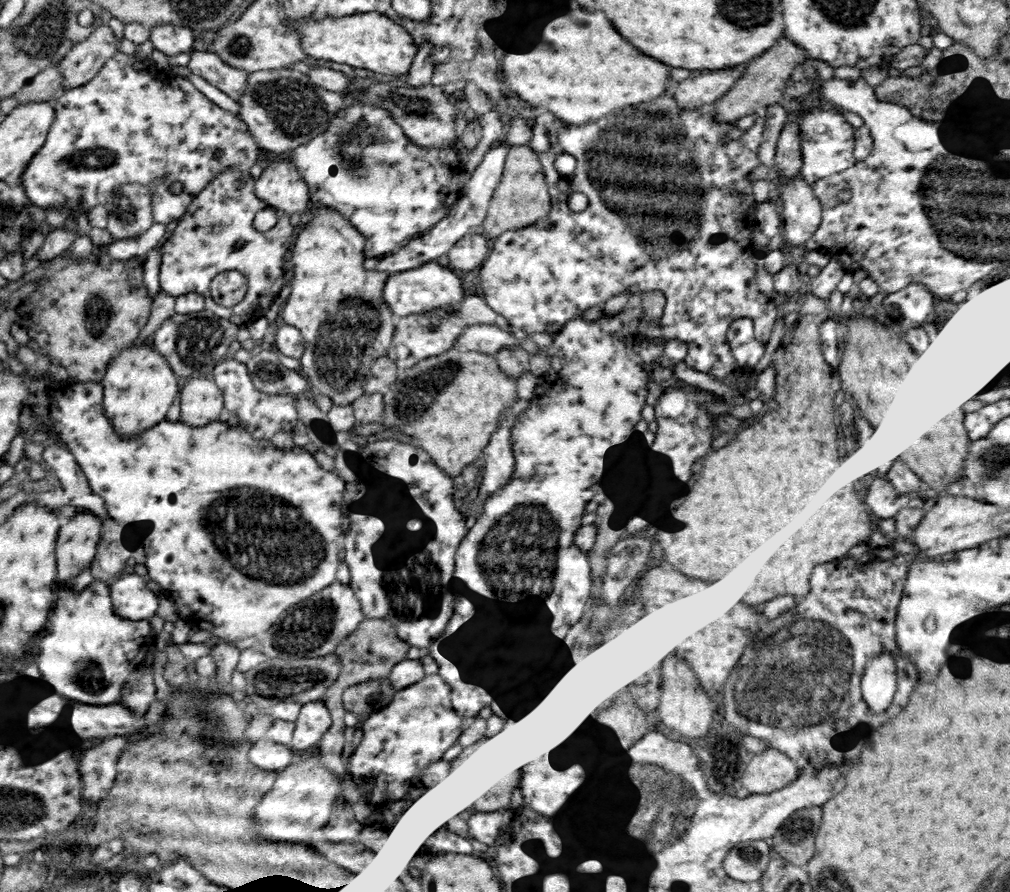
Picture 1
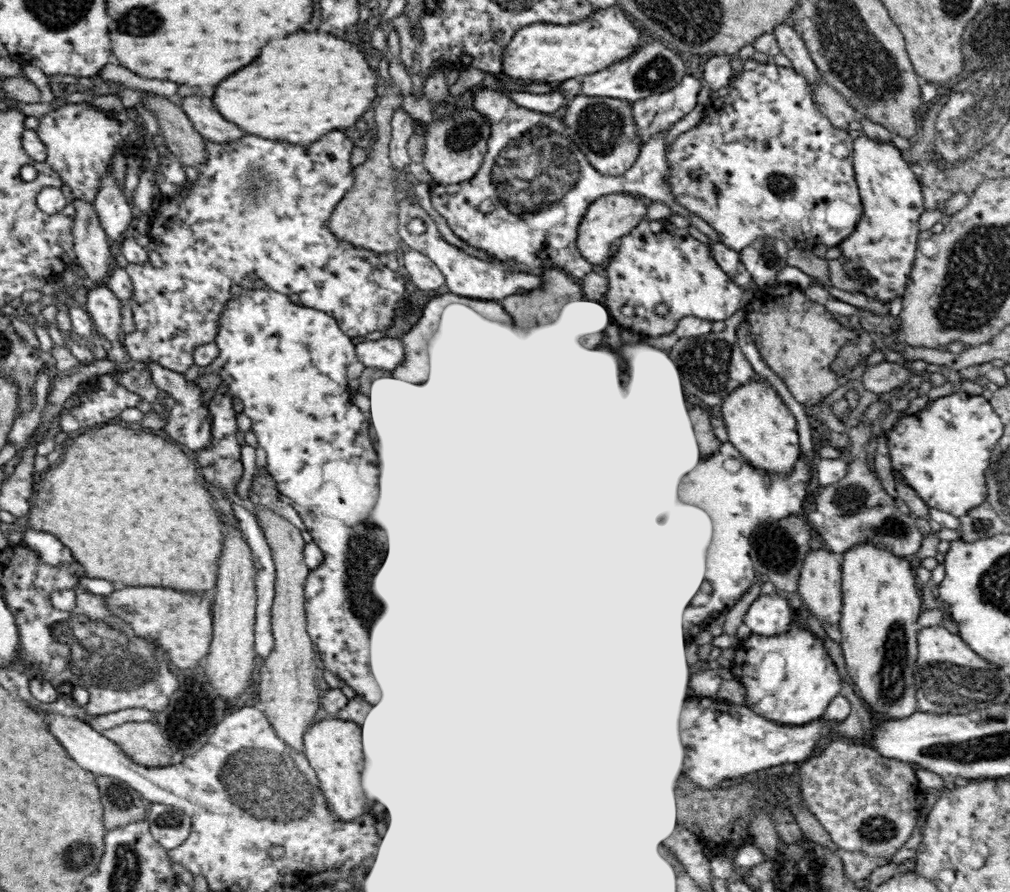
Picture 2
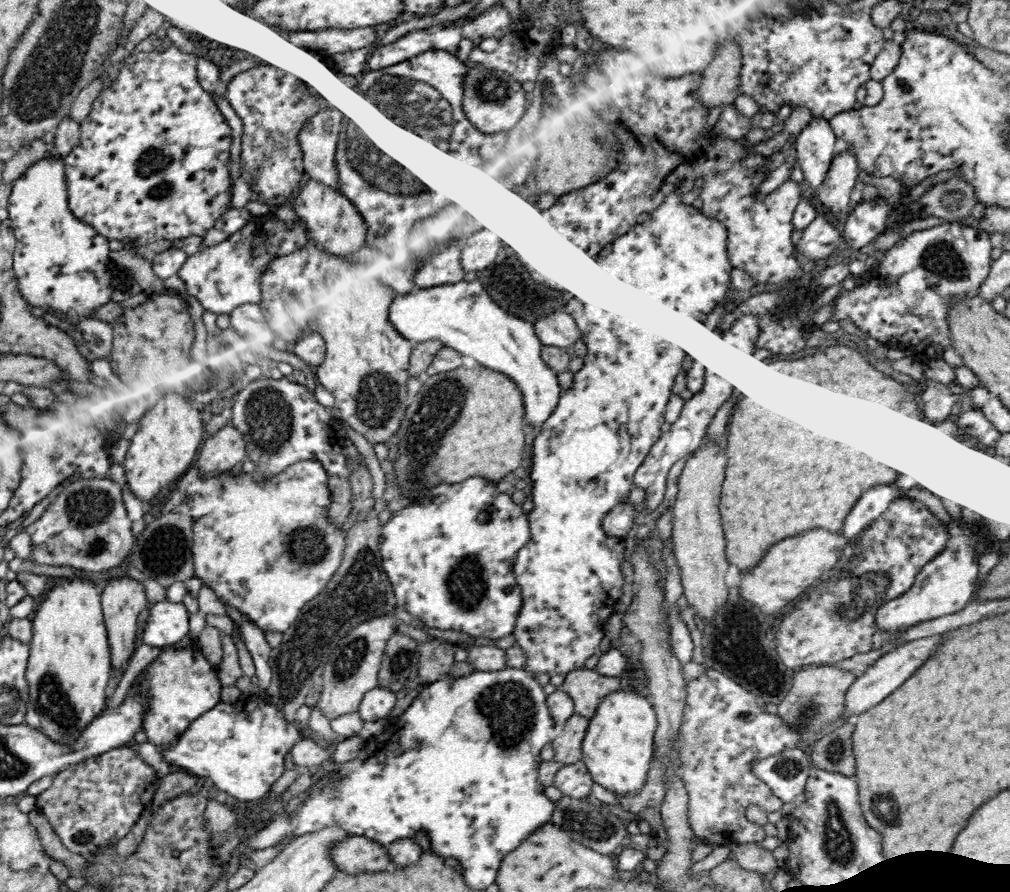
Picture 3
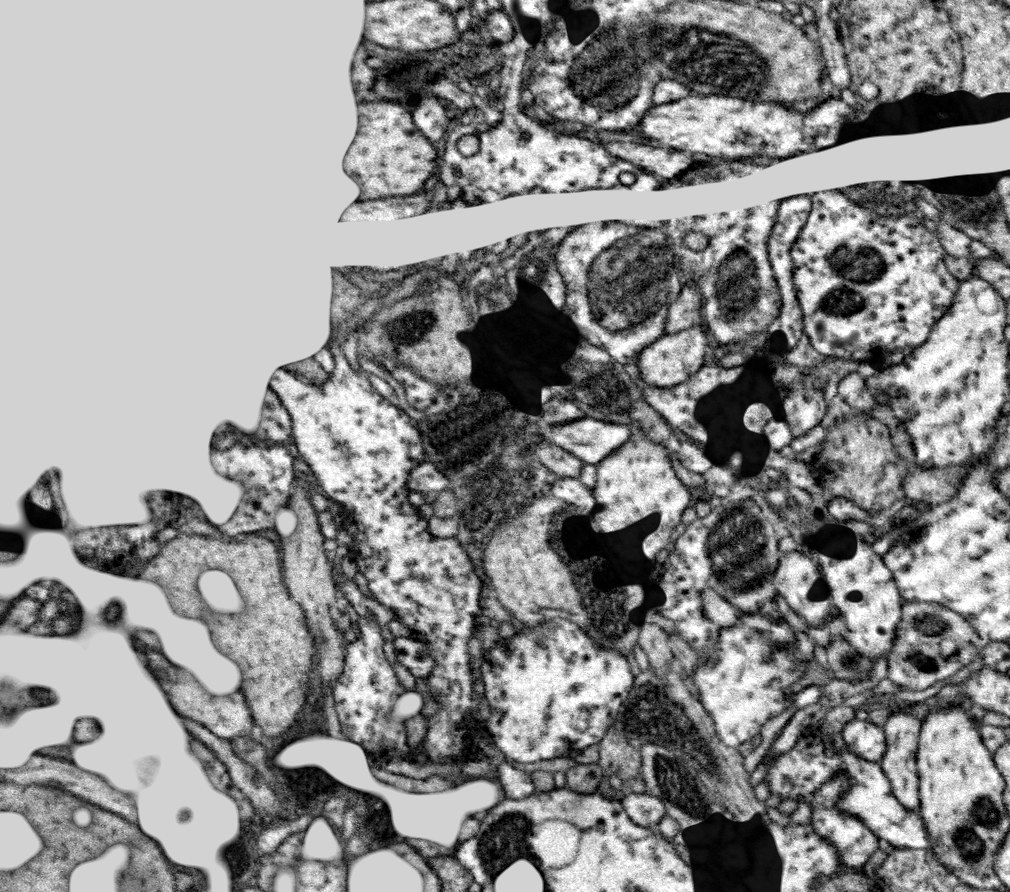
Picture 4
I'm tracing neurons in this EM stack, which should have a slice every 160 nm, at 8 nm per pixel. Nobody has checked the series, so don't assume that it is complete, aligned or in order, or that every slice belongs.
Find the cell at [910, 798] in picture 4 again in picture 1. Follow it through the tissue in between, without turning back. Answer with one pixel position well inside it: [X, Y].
[78, 539]

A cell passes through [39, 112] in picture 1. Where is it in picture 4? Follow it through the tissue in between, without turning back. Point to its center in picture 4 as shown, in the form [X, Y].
[972, 556]

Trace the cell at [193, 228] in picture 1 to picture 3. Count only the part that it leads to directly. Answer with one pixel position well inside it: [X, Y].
[221, 277]

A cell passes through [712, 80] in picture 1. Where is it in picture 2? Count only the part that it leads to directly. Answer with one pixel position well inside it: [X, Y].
[205, 120]

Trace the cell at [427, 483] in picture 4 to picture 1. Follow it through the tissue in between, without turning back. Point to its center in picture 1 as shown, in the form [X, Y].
[485, 340]

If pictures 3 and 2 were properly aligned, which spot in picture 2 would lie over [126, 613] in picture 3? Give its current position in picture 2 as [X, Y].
[816, 609]

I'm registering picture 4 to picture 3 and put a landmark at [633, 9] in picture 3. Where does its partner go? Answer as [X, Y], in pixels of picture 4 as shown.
[398, 159]

